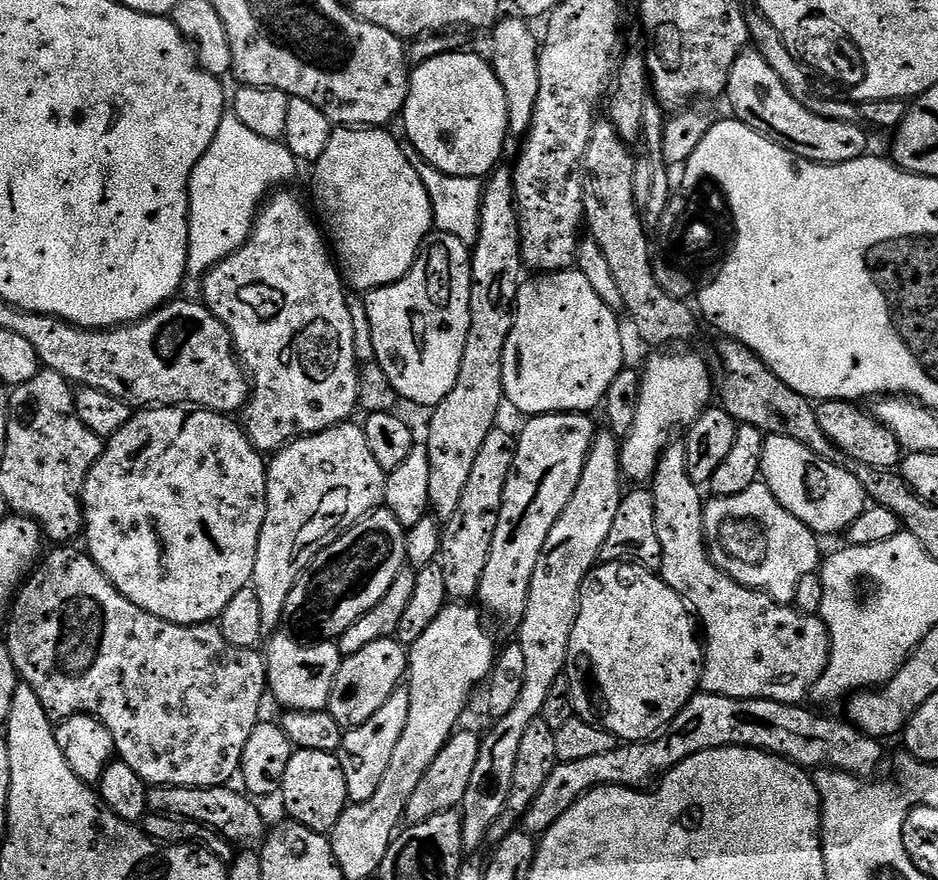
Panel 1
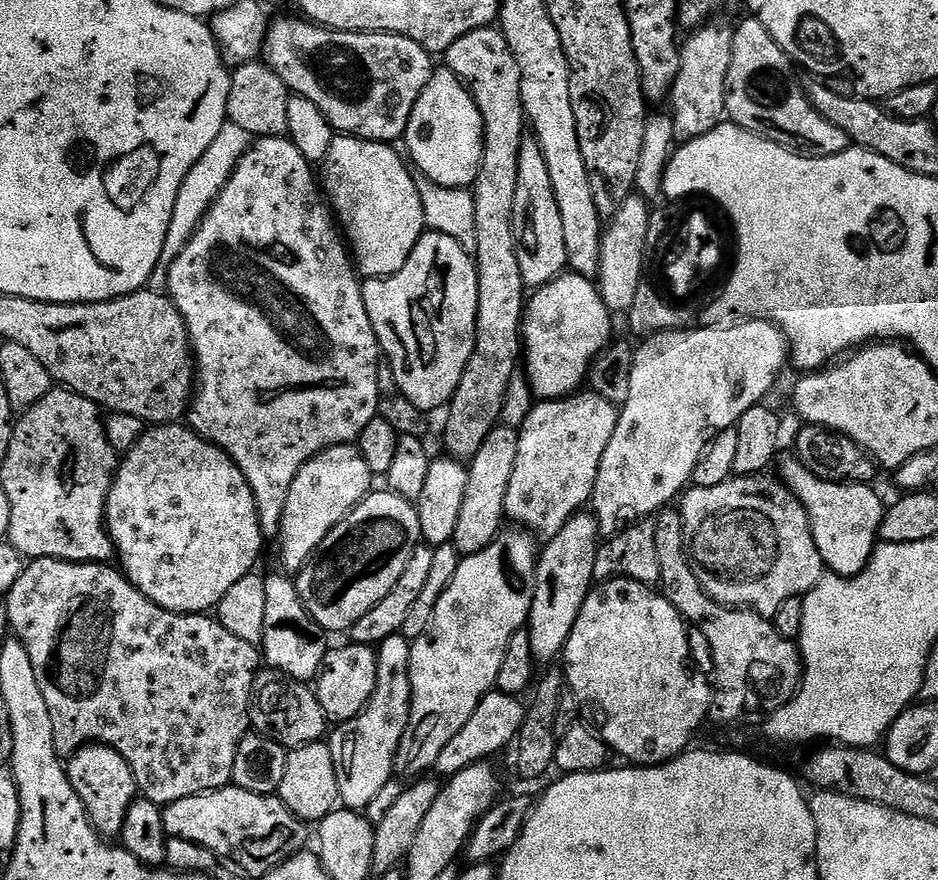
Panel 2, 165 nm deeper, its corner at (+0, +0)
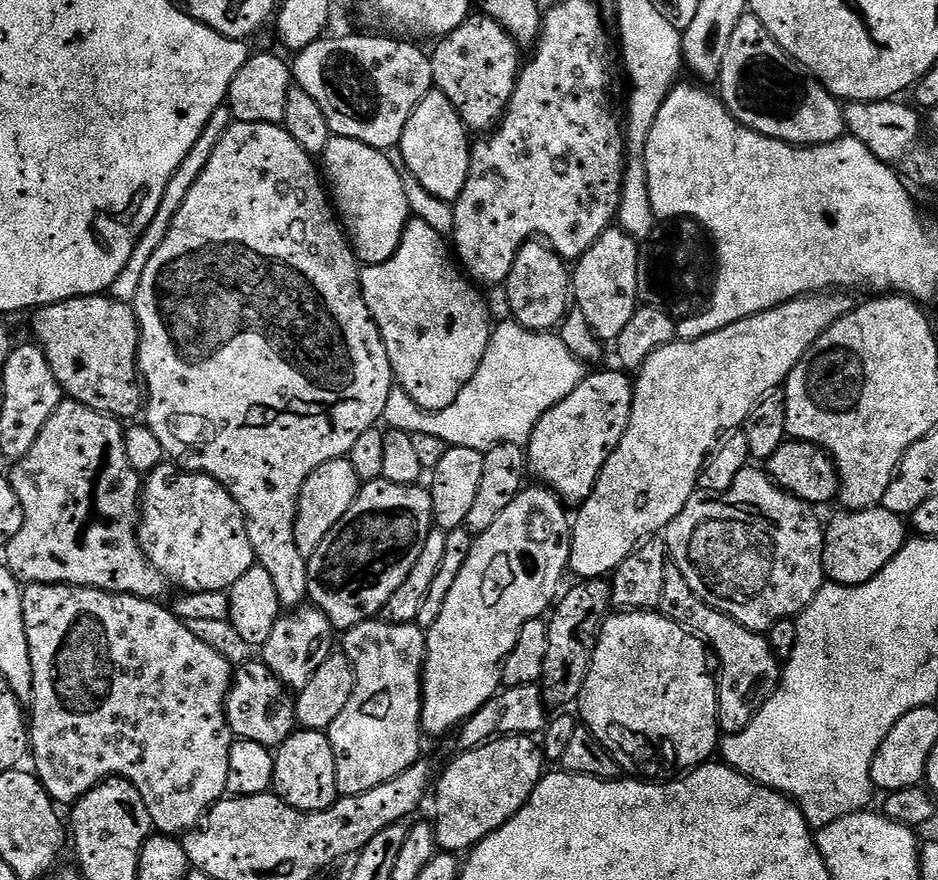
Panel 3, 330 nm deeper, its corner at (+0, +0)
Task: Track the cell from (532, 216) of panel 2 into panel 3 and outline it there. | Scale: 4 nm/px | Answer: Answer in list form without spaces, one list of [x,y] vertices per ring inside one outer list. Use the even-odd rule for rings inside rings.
[[[539,238],[527,240],[520,247],[518,254],[514,258],[514,266],[510,270],[506,281],[508,288],[508,308],[511,319],[521,324],[524,328],[529,328],[531,332],[547,332],[555,329],[567,315],[570,309],[570,268],[563,258],[552,248],[548,247],[545,241]]]

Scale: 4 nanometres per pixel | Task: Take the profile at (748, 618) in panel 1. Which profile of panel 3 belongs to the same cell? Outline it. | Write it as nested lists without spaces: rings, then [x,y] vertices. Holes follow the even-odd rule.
[[[671,562],[666,566],[662,602],[658,611],[661,616],[670,618],[675,624],[681,624],[689,632],[703,638],[715,659],[717,656],[720,662],[717,696],[721,733],[731,734],[745,729],[780,685],[782,664],[768,645],[767,635],[750,631],[746,626],[734,622],[734,618],[702,602],[702,598],[698,598],[698,594],[690,590],[686,578],[682,578],[682,570],[678,570],[678,566]]]

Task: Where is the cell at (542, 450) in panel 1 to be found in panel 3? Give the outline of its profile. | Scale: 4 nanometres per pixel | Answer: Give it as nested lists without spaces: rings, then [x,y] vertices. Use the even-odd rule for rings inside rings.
[[[623,371],[618,372],[596,372],[585,375],[584,381],[575,388],[558,406],[546,410],[542,418],[534,426],[532,436],[526,445],[526,455],[528,457],[528,472],[536,475],[541,485],[556,493],[565,505],[579,506],[590,498],[594,490],[596,480],[602,474],[610,454],[622,442],[626,434],[626,426],[630,422],[632,413],[632,393],[634,384],[631,379],[627,380]]]

